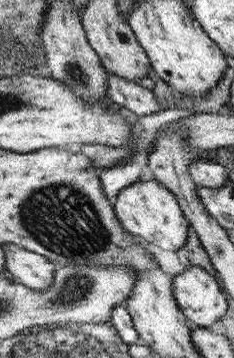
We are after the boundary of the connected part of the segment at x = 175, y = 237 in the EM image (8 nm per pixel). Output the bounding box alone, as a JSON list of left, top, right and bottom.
[114,180,188,252]

